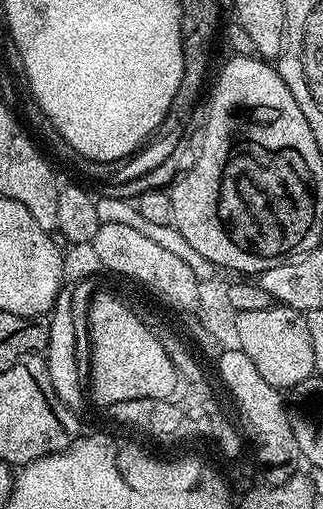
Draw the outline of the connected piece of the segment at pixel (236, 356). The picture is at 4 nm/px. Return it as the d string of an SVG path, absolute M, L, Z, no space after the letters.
M230 347L227 350L226 356L223 357L222 369L226 386L235 390L233 397L243 402L248 417L256 427L256 434L260 440L259 454L263 462L269 466L269 471L265 474L266 480L276 485L289 479L293 476L294 469L291 468L294 467L295 461L300 460L300 456L297 439L293 439L289 405L284 394L265 383L264 377L257 371L257 366L250 361L249 355L245 355L238 347Z

